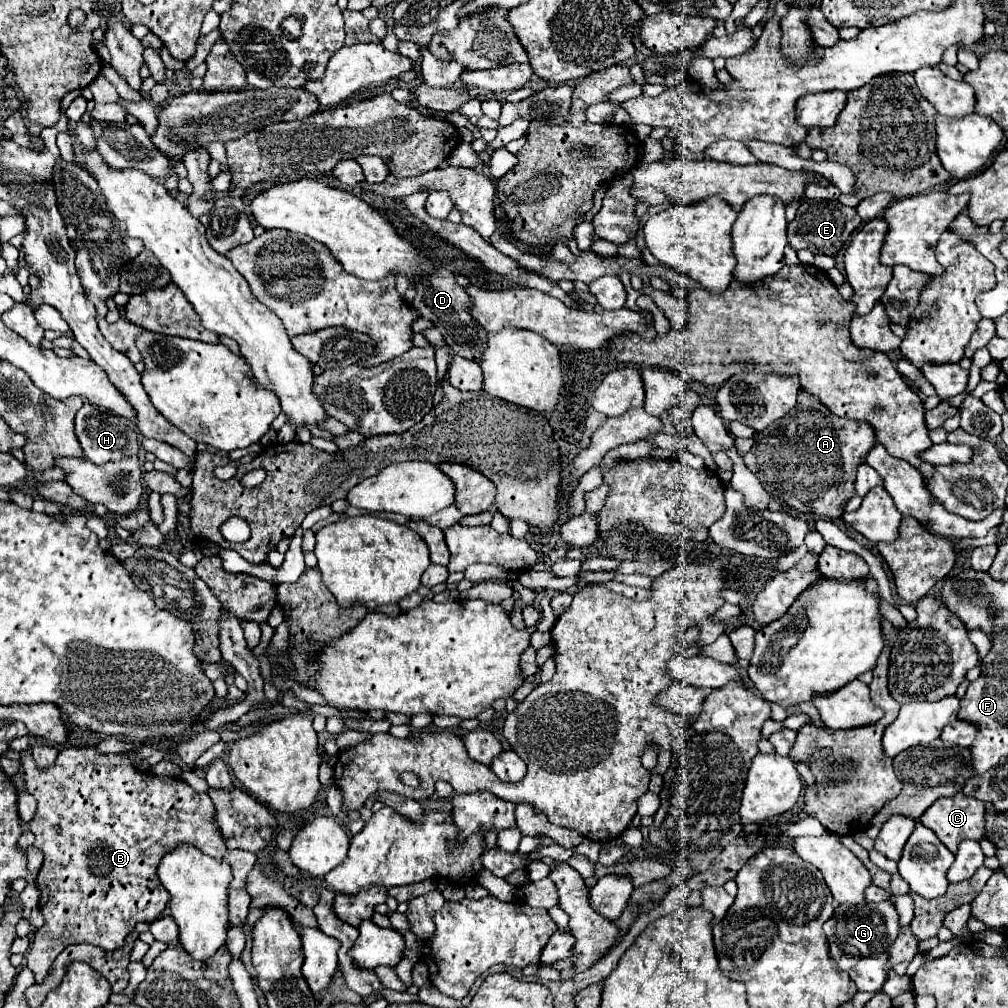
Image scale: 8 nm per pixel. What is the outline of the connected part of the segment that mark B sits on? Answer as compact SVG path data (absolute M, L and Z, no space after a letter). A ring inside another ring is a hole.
M67 747L55 759L55 765L39 769L29 751L21 751L21 765L27 779L27 791L37 799L37 815L29 823L35 835L33 847L43 853L43 865L35 879L41 901L39 909L45 925L37 931L27 955L27 967L41 983L55 957L73 943L89 943L101 949L117 949L139 921L155 921L167 901L169 891L157 879L161 857L177 843L191 843L199 851L223 859L227 847L213 825L215 807L207 793L197 793L181 777L159 777L151 771L139 771L127 755L101 755L95 747ZM55 825L59 831L55 833Z

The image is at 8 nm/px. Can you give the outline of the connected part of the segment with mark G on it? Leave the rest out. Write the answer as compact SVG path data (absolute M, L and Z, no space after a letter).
M863 901L859 905L837 905L831 919L825 921L823 931L827 935L831 957L837 961L837 967L851 977L859 991L877 991L885 981L885 947L889 947L899 935L899 915L893 903Z

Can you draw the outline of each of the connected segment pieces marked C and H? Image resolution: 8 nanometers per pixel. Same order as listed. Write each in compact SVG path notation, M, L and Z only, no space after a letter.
M959 791L955 797L935 801L935 805L923 813L921 823L933 829L951 853L957 853L957 847L963 839L983 839L985 805L979 799L965 797Z
M85 403L75 415L75 435L79 439L85 459L91 459L97 465L103 465L107 461L119 461L121 457L131 457L139 453L139 435L135 433L133 423L119 415L107 413L107 409L95 409L95 405L89 403Z

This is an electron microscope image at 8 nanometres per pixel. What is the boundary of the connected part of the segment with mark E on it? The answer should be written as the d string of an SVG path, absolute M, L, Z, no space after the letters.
M805 199L799 209L795 219L787 225L787 235L789 243L793 249L809 249L815 255L829 255L837 257L847 243L851 241L851 235L859 227L861 217L857 215L855 207L845 207L839 201L817 201L817 199Z

